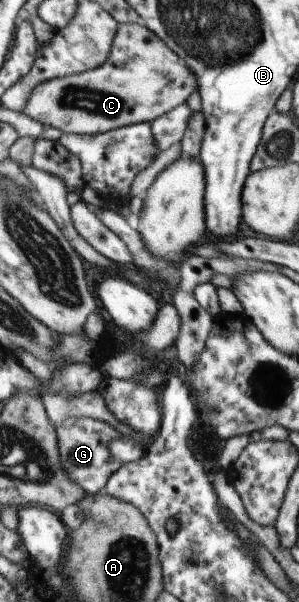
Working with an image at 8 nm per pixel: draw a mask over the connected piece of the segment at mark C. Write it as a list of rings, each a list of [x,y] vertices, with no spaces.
[[[129,22],[129,24],[119,24],[111,54],[103,66],[77,75],[57,77],[39,84],[31,92],[27,104],[18,109],[23,114],[27,114],[31,120],[37,120],[45,126],[53,126],[63,133],[96,135],[132,124],[153,122],[159,116],[186,103],[187,98],[197,90],[197,86],[199,86],[197,76],[185,64],[183,58],[177,56],[157,34],[153,34],[144,24]]]

